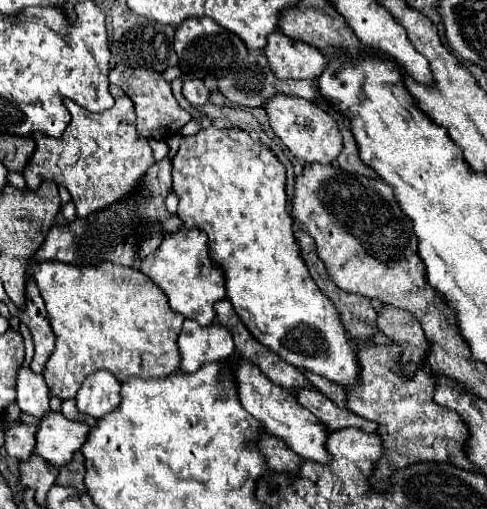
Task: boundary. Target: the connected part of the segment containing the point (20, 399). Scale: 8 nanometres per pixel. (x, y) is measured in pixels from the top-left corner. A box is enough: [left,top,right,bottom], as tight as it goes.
[16,365,50,417]

